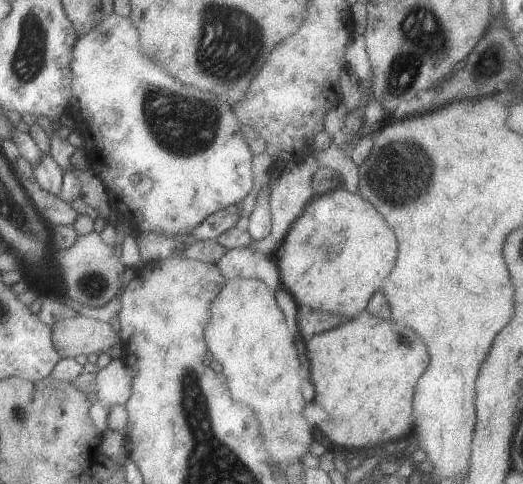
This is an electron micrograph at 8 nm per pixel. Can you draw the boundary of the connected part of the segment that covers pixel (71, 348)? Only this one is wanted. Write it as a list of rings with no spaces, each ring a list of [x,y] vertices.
[[[80,315],[60,320],[53,327],[54,340],[63,358],[109,352],[121,338],[111,322]]]

